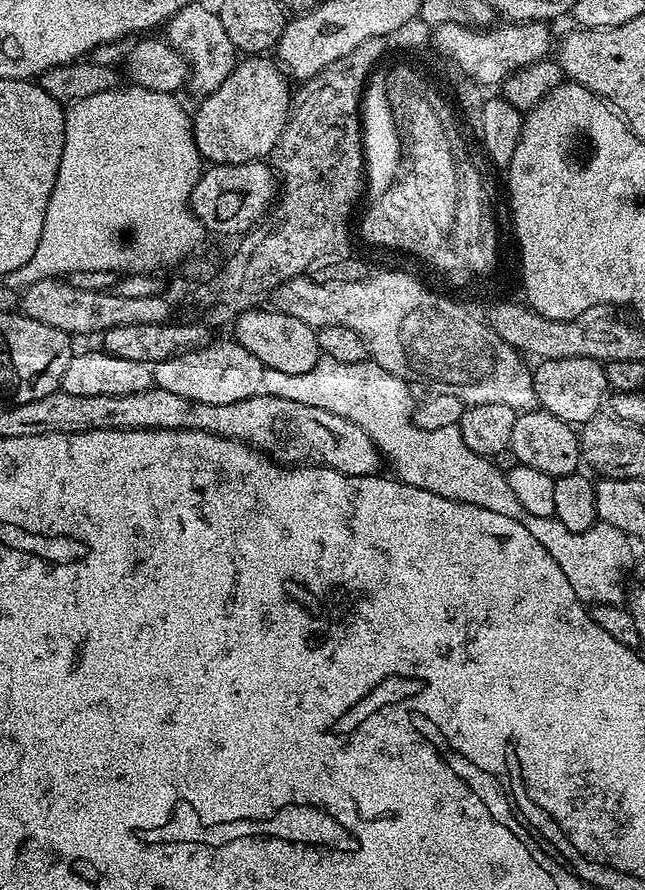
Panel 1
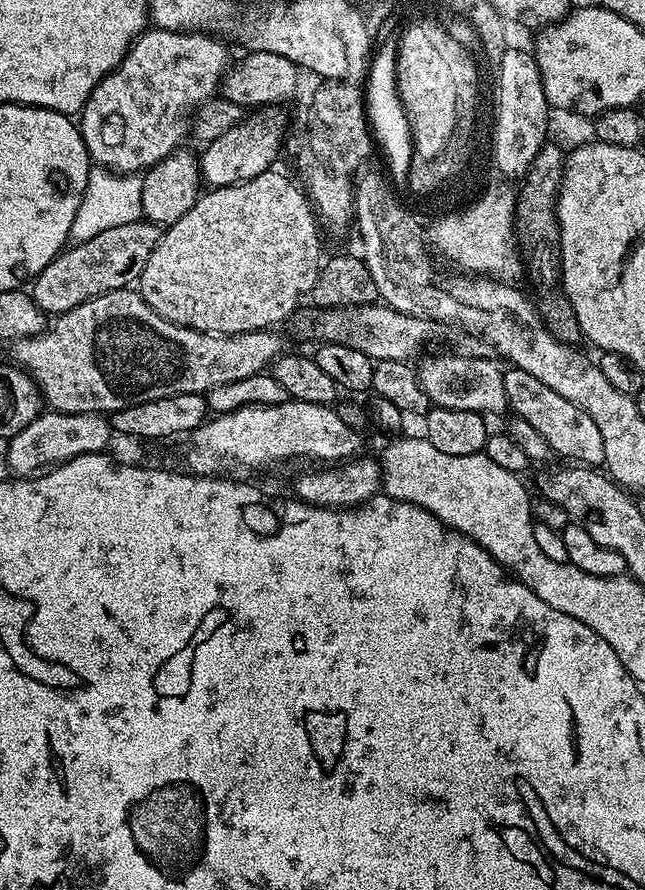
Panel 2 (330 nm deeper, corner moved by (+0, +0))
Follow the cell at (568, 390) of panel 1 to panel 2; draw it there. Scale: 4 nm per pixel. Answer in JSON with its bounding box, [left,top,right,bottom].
[504,367,603,466]

